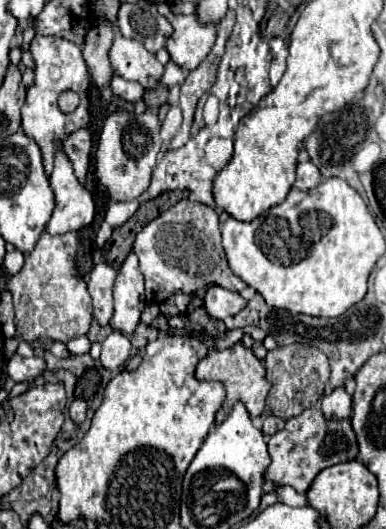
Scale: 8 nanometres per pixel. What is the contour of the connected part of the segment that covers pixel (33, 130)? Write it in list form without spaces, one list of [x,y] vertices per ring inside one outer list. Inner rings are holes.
[[[37,34],[31,42],[31,54],[35,58],[35,84],[27,90],[25,104],[21,108],[23,118],[23,130],[27,136],[31,136],[41,152],[43,152],[43,166],[49,174],[53,170],[53,158],[57,152],[57,142],[65,140],[69,134],[87,128],[89,124],[89,100],[87,100],[87,88],[89,88],[89,74],[87,66],[81,54],[81,48],[75,42],[57,38],[57,36],[41,36]],[[63,90],[73,90],[79,94],[79,106],[71,114],[63,114],[57,106],[57,98]]]

